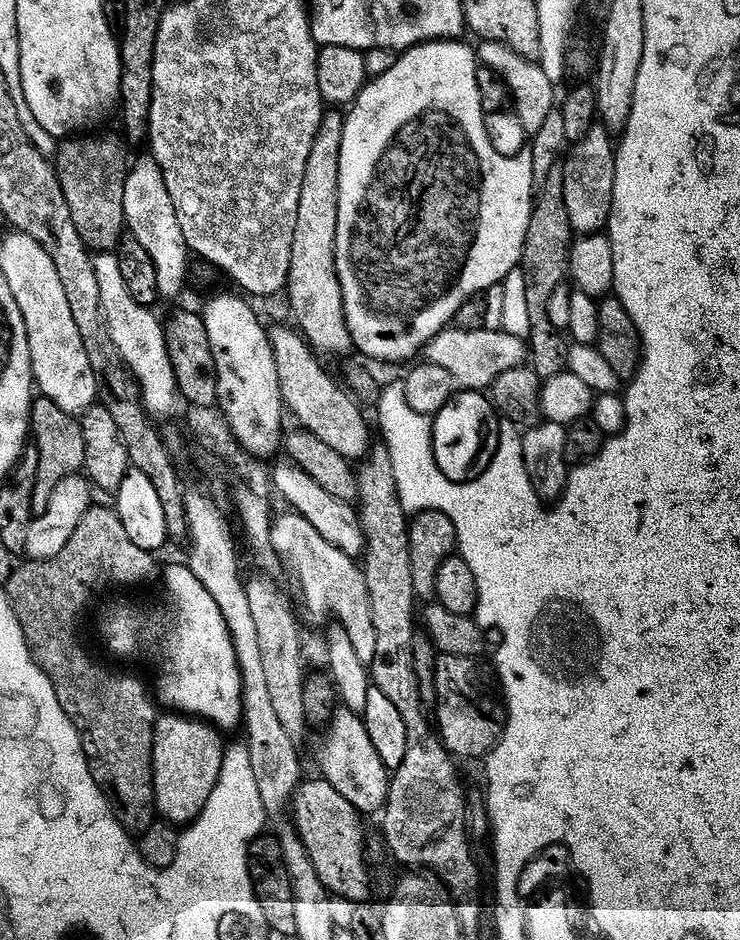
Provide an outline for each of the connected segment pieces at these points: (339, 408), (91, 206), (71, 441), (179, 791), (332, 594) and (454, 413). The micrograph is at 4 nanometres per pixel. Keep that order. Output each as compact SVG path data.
M276 324L267 329L267 334L278 372L280 398L285 409L291 415L292 412L296 415L295 423L317 438L322 438L326 446L338 450L338 454L348 460L359 461L369 451L370 439L368 440L368 424L360 413L360 404L354 399L353 393L347 387L339 388L332 381L331 374L320 365L321 357L295 327L287 328L284 324Z
M92 134L64 138L57 143L54 153L56 177L62 186L70 218L74 218L74 226L85 245L92 250L112 250L120 232L122 236L126 228L122 210L126 148L119 135L88 135Z
M37 395L33 399L32 409L28 411L28 422L31 439L38 450L38 478L34 482L32 511L39 514L46 510L48 499L58 482L67 475L81 471L84 462L84 439L79 419L73 413L62 410L62 406L58 406L58 402L48 396Z
M175 710L165 711L157 715L152 739L152 781L154 782L154 798L156 812L167 823L173 826L187 826L202 810L206 798L210 798L210 790L214 790L216 779L222 766L225 741L220 741L221 733L213 725L187 714Z
M288 510L285 516L277 515L273 519L271 540L275 551L280 554L284 552L285 558L292 563L292 568L296 571L297 578L300 579L300 592L304 595L305 602L312 608L329 608L336 615L333 616L335 623L342 625L346 634L350 636L350 643L354 646L358 658L364 665L371 665L374 658L374 638L376 635L370 614L370 598L366 590L361 565L353 557L347 556L342 550L338 550L338 546L330 546L330 542L326 542L326 538L322 538L322 534L318 534L318 530L314 530L314 526L310 526L306 517L295 510Z
M457 391L431 417L430 435L438 470L448 480L467 482L486 470L494 454L498 442L498 412L483 391Z

